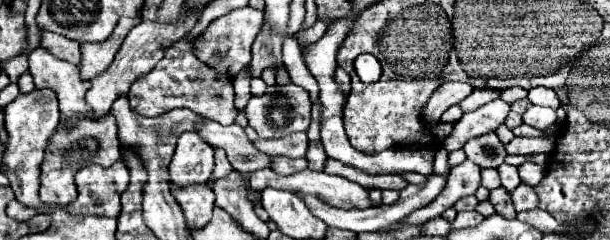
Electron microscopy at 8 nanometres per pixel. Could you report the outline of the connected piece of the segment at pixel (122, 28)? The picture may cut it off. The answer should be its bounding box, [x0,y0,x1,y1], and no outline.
[79,17,141,79]

